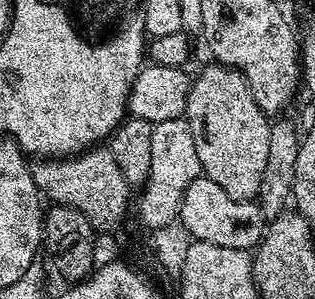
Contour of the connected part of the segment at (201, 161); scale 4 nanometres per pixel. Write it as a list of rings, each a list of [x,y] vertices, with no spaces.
[[[211,64],[200,75],[191,79],[183,117],[190,128],[190,136],[194,136],[194,149],[198,152],[198,164],[203,177],[214,180],[226,196],[239,202],[246,202],[257,197],[262,172],[265,171],[266,156],[269,155],[270,118],[258,108],[256,101],[250,96],[250,90],[244,77],[230,66]]]

